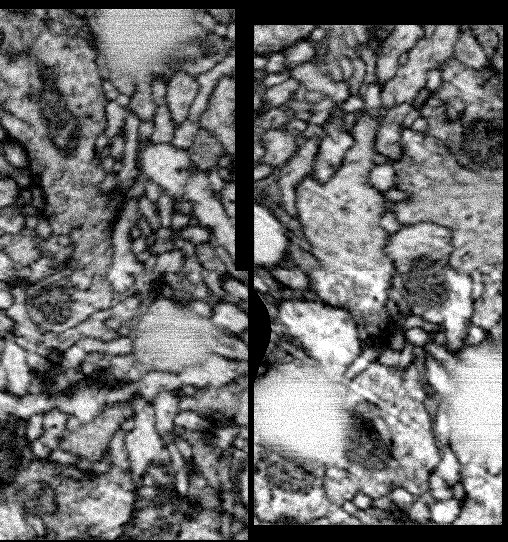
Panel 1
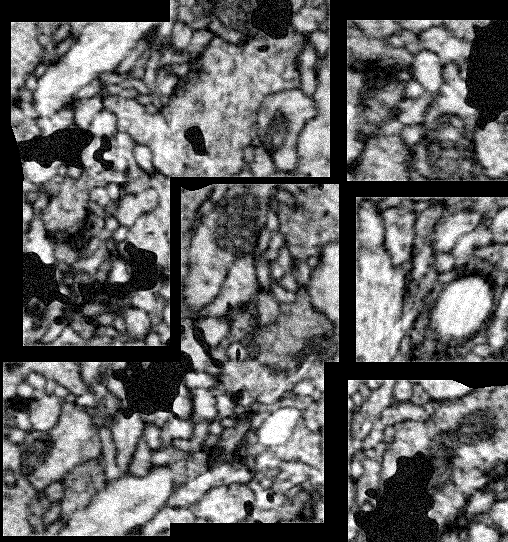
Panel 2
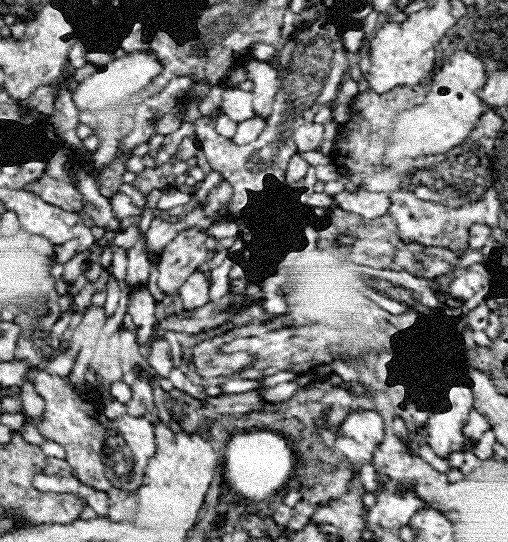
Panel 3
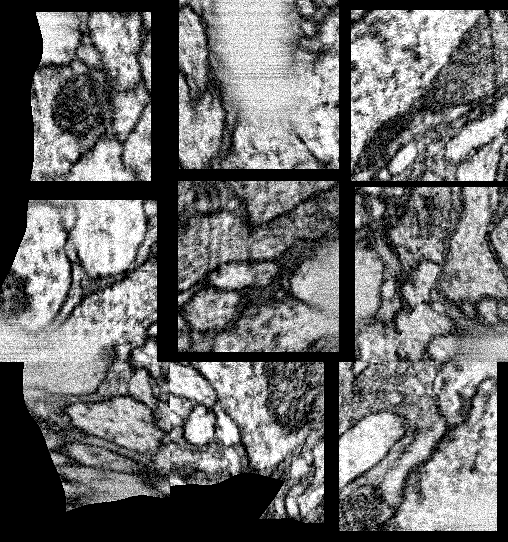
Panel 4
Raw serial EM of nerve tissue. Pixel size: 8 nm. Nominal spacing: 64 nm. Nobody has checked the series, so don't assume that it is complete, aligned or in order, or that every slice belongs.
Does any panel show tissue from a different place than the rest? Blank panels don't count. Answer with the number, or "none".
4

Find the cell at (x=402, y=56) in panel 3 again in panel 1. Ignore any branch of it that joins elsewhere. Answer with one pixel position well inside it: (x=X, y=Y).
(x=330, y=335)

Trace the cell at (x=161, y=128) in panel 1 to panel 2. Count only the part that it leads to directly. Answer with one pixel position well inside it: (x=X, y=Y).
(x=141, y=464)

